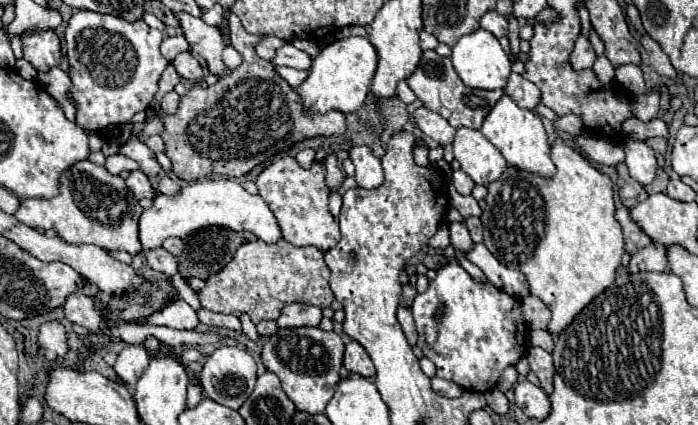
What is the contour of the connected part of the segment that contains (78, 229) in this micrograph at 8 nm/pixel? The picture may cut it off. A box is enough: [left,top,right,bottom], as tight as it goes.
[14,160,142,256]

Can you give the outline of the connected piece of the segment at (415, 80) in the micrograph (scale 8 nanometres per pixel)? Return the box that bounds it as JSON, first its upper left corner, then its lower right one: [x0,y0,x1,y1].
[406,50,504,130]

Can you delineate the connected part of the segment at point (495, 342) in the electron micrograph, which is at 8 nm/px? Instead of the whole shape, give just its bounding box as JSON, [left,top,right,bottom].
[412,262,526,392]

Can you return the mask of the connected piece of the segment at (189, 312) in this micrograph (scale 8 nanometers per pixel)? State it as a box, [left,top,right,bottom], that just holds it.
[142,296,198,330]

